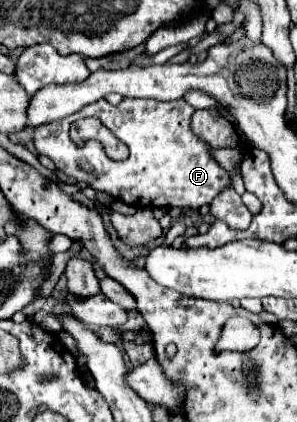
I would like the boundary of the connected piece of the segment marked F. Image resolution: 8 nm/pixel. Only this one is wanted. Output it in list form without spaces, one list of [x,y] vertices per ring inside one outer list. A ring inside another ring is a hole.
[[[105,99],[83,107],[81,111],[35,129],[35,149],[47,155],[57,169],[77,183],[85,183],[93,191],[107,193],[127,205],[135,207],[193,207],[199,209],[213,201],[213,197],[231,185],[229,175],[221,169],[209,155],[209,145],[191,133],[189,121],[193,107],[183,99],[173,103],[163,103],[155,99],[123,99],[117,107]],[[81,117],[99,117],[101,123],[129,147],[129,157],[125,161],[111,161],[97,141],[89,141],[77,147],[69,139],[69,125]]]

